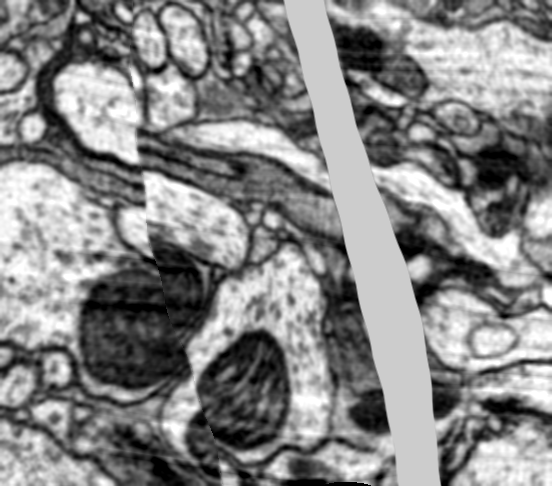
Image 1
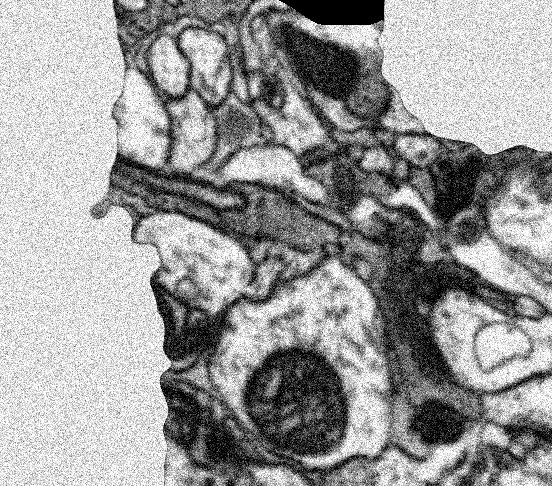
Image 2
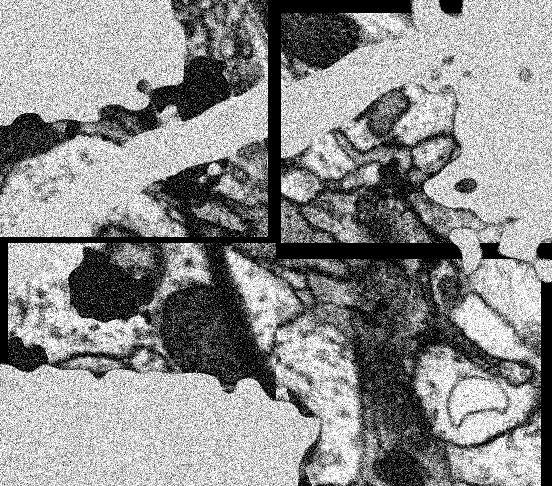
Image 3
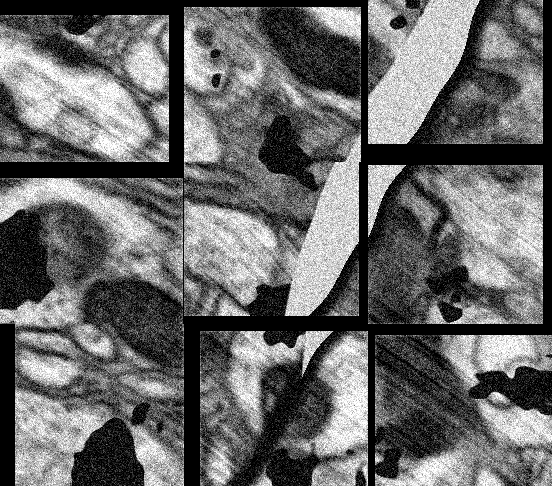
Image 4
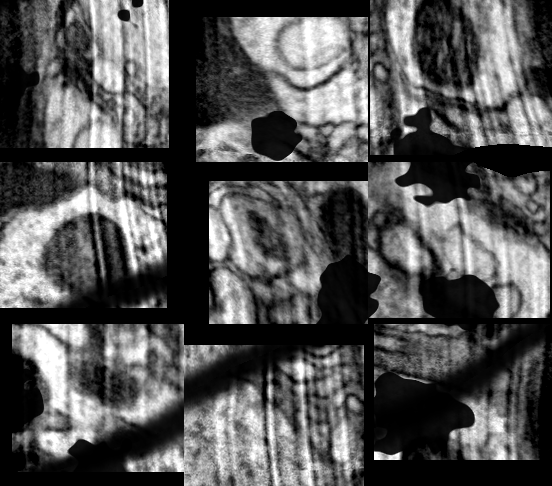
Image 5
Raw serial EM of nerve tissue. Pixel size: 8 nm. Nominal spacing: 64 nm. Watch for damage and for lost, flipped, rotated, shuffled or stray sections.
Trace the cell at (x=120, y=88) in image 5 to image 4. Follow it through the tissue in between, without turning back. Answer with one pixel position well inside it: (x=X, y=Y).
(x=491, y=274)

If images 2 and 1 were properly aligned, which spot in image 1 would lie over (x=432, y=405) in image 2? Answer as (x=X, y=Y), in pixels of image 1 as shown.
(x=372, y=397)

